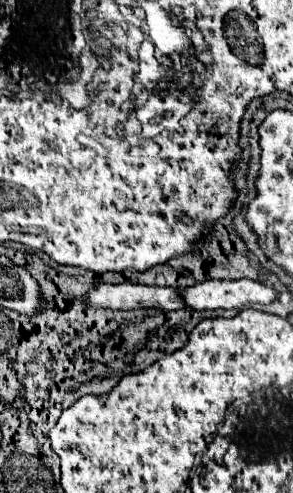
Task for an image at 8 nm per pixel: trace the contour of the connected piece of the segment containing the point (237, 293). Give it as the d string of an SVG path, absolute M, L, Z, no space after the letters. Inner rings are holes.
M204 280L196 286L182 288L184 306L190 310L232 310L252 304L270 304L276 298L276 290L260 282L240 280Z

